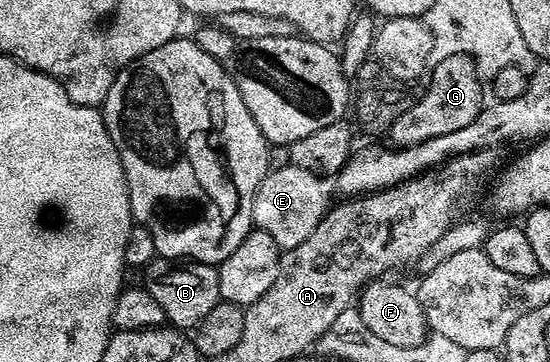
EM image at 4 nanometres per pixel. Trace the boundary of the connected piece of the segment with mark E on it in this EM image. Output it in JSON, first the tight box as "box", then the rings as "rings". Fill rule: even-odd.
{"box":[252,165,326,250],"rings":[[[295,165],[270,169],[260,183],[252,203],[253,228],[264,231],[276,239],[279,250],[300,247],[312,231],[316,231],[316,223],[326,214],[326,189],[323,178],[312,175],[312,171],[304,171]]]}

